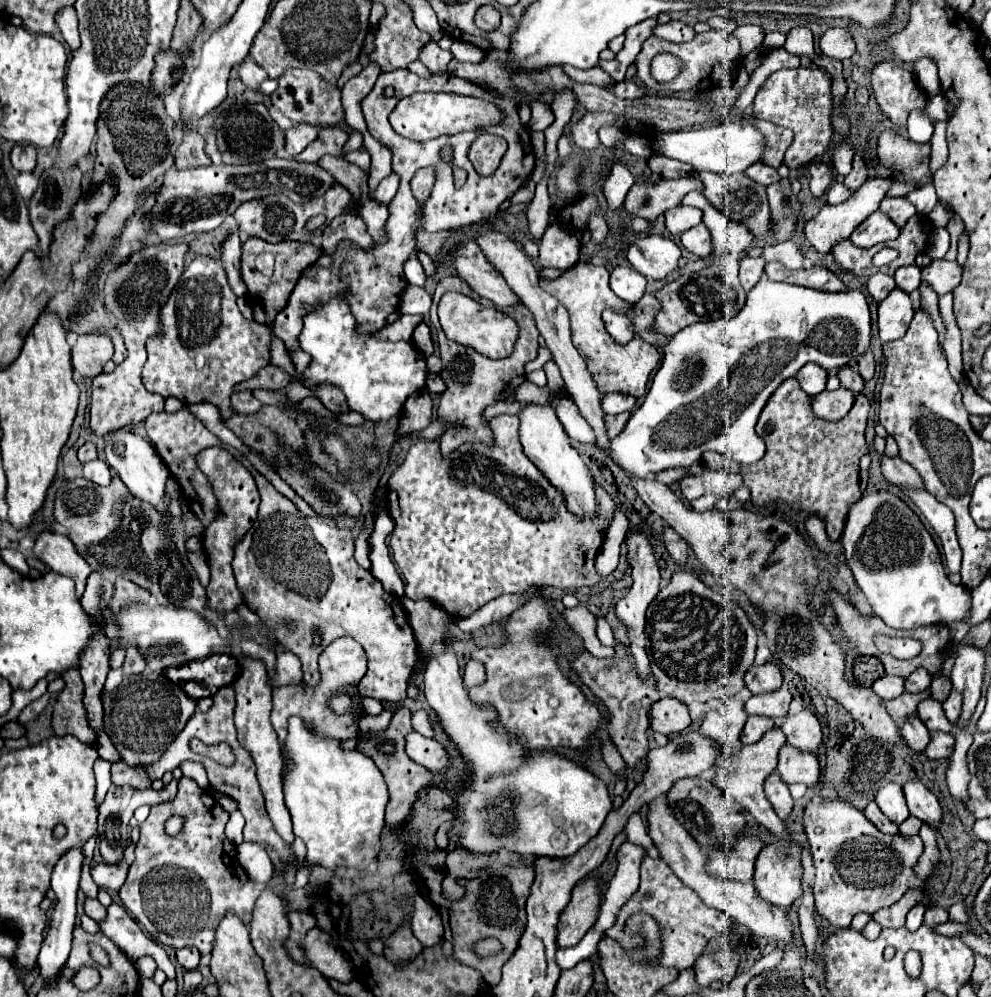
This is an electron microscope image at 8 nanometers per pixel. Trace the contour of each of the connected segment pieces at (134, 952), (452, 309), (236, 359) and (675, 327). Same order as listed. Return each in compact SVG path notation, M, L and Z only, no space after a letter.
M116 902L110 904L106 918L100 920L98 926L100 926L100 932L106 934L112 942L116 942L126 952L126 956L132 962L136 962L138 958L142 958L142 956L148 954L148 956L152 956L156 960L158 968L164 970L164 974L168 978L172 978L172 980L176 978L176 968L170 962L166 950L160 948L154 940L150 940L142 932L142 928L138 926L138 922L126 912L124 906L120 906Z
M448 292L442 296L440 306L438 306L438 316L442 330L446 336L462 346L474 348L476 352L484 354L491 359L504 358L510 355L516 343L516 322L504 314L498 308L488 308L482 306L480 302L472 300L470 296L458 294L458 292Z
M198 256L184 268L178 282L178 292L180 296L170 296L158 314L162 332L150 336L146 342L148 362L142 372L142 382L150 392L162 394L166 398L176 396L184 404L210 402L218 406L222 412L222 418L228 420L232 416L232 406L230 406L232 386L252 378L260 368L270 364L272 330L264 324L246 320L240 314L236 306L236 296L228 286L222 264L208 256Z
M698 190L688 192L682 198L682 204L696 206L704 212L702 222L706 224L706 228L712 234L714 250L710 254L712 256L710 266L706 266L700 272L678 276L676 280L668 282L662 290L656 292L656 298L662 302L660 316L656 316L656 328L660 328L660 332L664 332L666 336L674 336L682 328L696 324L696 322L710 322L710 320L718 320L724 316L736 316L744 308L746 292L738 280L738 258L740 258L740 254L744 254L748 250L748 246L754 238L748 232L748 228L744 228L744 224L736 224L736 222L728 220L726 216L720 216L720 212L716 212L712 208L712 204L708 204L708 200L704 200L702 192L698 192Z

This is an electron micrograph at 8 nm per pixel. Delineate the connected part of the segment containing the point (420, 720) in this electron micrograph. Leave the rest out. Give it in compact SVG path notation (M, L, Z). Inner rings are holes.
M418 710L418 712L412 714L412 728L416 732L420 732L422 736L430 736L430 738L434 736L432 726L430 726L430 720L428 720L428 714L424 710Z

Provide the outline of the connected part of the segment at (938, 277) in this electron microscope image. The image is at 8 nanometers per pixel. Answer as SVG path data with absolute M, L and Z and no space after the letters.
M932 260L930 266L922 268L922 278L934 286L938 296L952 292L956 284L960 282L962 276L962 266L958 262L948 262L948 260Z

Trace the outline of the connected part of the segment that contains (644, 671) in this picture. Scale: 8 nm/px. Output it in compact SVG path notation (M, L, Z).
M630 640L630 650L634 655L634 663L636 664L636 672L641 678L646 678L649 674L648 663L649 659L643 647L636 640Z

